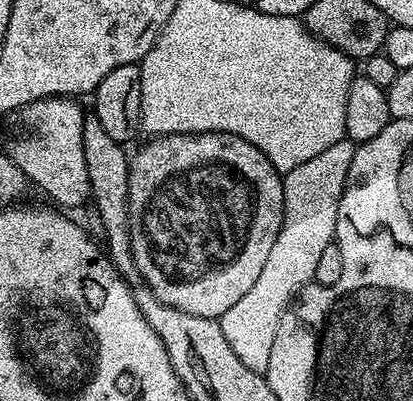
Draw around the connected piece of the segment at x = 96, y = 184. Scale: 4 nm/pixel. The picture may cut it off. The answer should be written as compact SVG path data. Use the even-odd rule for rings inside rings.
M92 113L87 114L80 123L82 141L82 164L86 167L90 182L90 199L92 207L98 210L98 219L102 222L102 231L106 234L105 250L114 262L114 267L122 274L123 279L130 281L138 275L130 248L130 210L128 209L128 177L130 176L131 156L126 155L127 148L121 143L112 141L104 125Z

